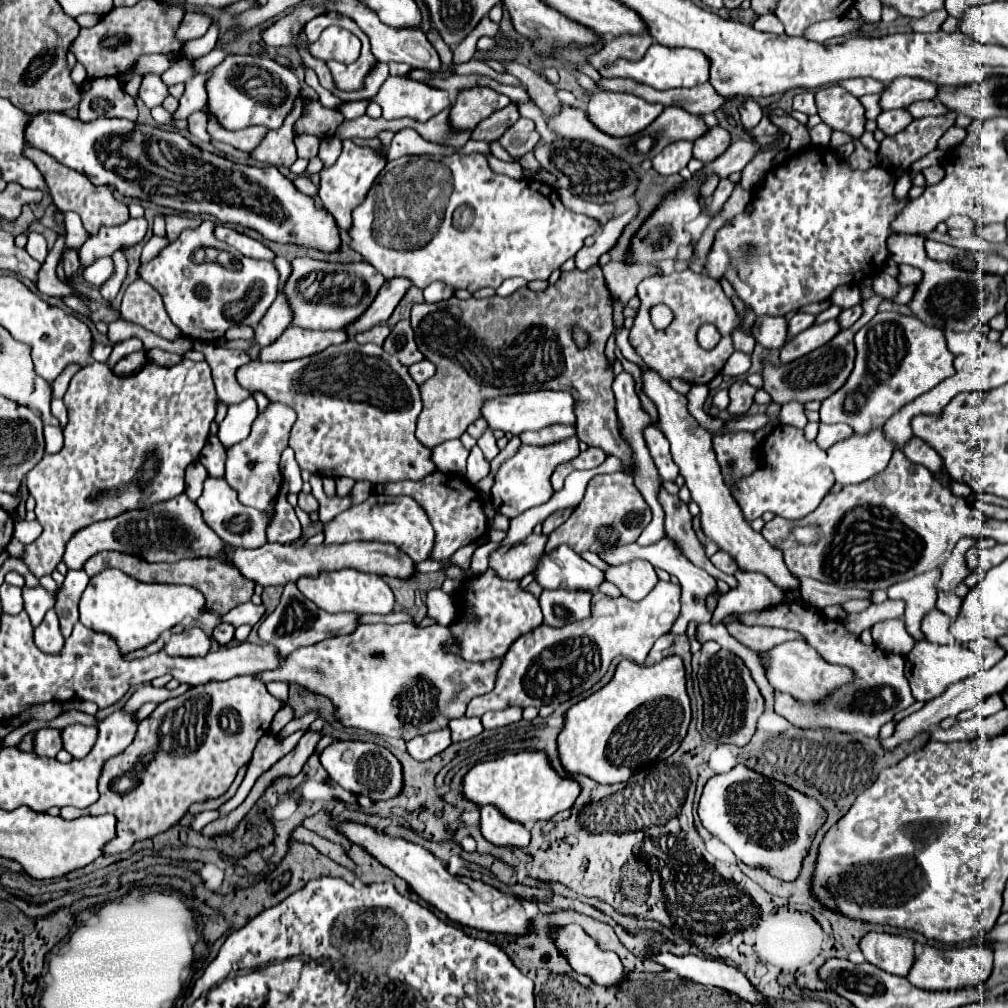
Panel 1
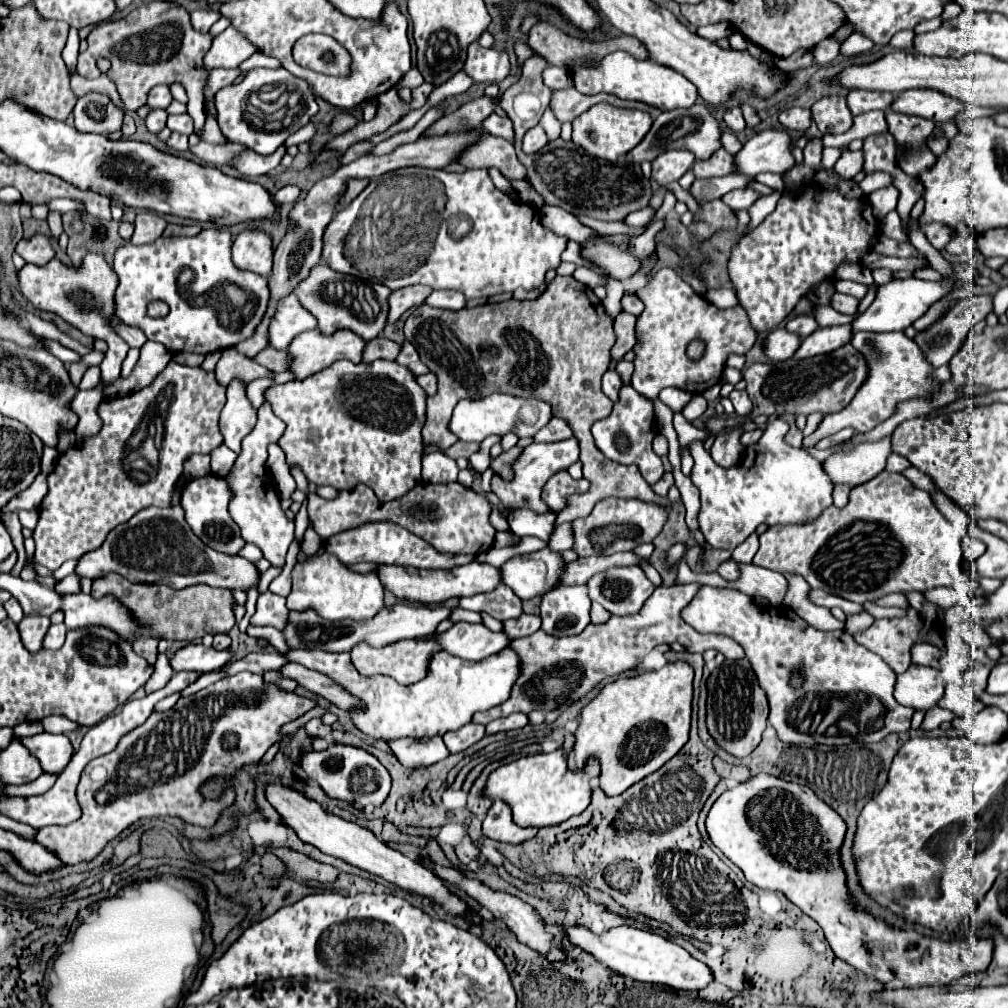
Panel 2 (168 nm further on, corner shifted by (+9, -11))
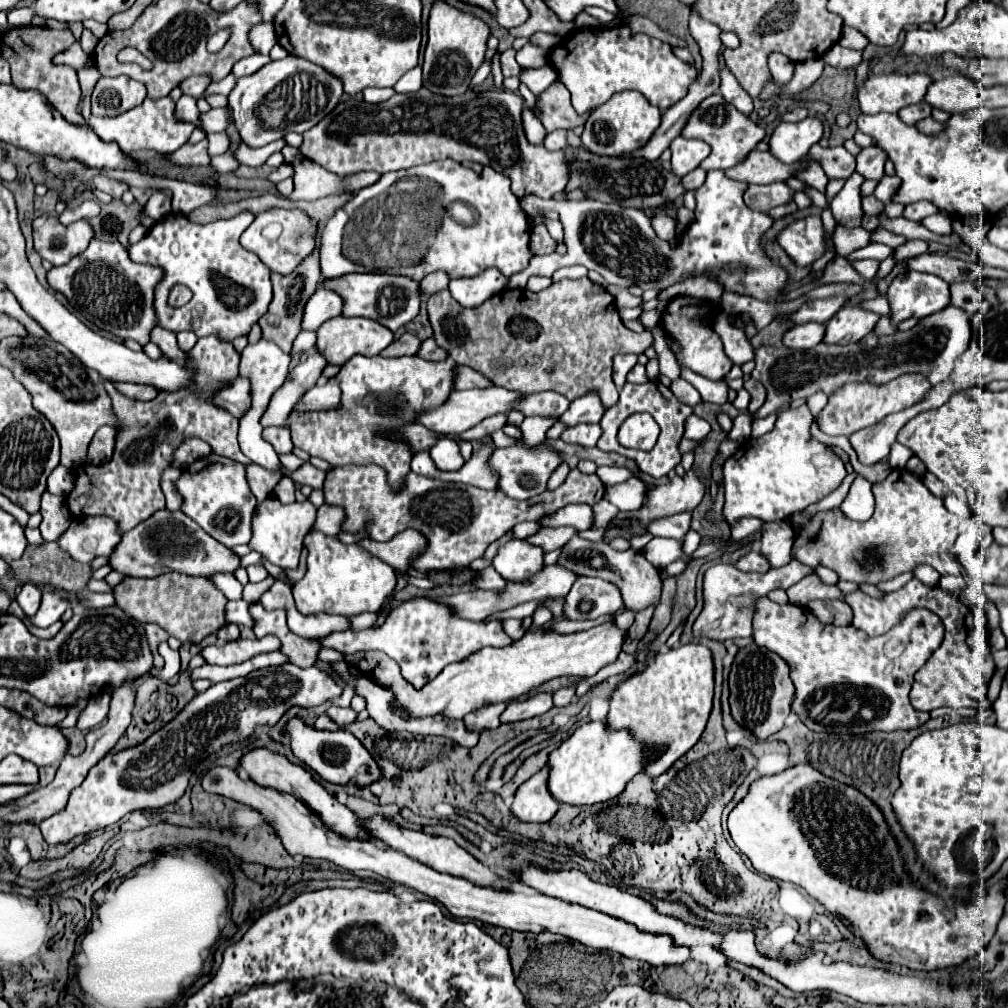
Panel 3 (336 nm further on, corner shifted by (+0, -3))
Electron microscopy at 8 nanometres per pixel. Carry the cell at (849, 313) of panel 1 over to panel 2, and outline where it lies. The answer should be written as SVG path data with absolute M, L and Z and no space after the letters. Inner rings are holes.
M951 263L951 275L943 275L941 281L921 281L921 279L913 279L913 277L893 279L887 285L881 285L877 289L875 301L869 305L869 309L865 313L859 313L851 321L851 329L853 329L853 333L857 333L857 331L875 331L875 333L903 331L909 325L913 325L913 321L917 321L921 315L925 315L927 309L935 301L945 297L947 293L961 289L961 287L971 289L975 277L977 277L977 269L973 267L973 263Z

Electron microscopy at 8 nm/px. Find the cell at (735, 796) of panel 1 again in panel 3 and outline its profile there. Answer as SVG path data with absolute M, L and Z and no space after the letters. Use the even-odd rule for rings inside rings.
M810 763L794 765L778 775L754 781L750 793L730 813L728 831L758 873L802 887L830 913L850 921L850 929L862 937L870 953L882 961L926 971L960 965L966 959L976 957L980 949L990 943L1002 917L1006 903L1004 889L978 895L974 903L960 905L952 913L952 919L942 913L940 897L916 885L904 869L896 837L892 835L880 807L874 801L868 801L858 789L852 789L852 785L822 775Z

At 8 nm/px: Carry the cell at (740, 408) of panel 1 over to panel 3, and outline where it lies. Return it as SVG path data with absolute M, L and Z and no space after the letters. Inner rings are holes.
M746 379L744 381L744 389L750 393L750 397L752 397L752 401L750 401L750 405L748 405L748 411L750 413L756 413L762 405L764 405L764 401L766 401L766 389L764 389L764 385L760 383L760 381L756 381L756 379Z

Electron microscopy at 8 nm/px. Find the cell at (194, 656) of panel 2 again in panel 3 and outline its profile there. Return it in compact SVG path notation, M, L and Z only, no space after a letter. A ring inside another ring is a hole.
M268 635L262 639L238 639L238 641L226 643L224 647L210 645L202 651L202 657L212 665L234 665L234 663L244 663L258 653L268 653L278 649L280 649L280 639L274 635Z

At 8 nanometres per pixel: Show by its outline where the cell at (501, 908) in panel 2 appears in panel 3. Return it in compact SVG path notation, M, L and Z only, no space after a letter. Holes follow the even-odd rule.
M374 815L366 821L362 821L362 827L368 831L368 835L372 839L378 839L382 841L386 847L392 847L396 851L402 851L404 855L440 871L440 873L450 873L450 875L456 875L456 877L464 877L468 881L474 881L476 885L490 885L490 887L504 887L506 883L510 883L510 879L504 879L504 877L498 877L494 871L490 871L486 865L482 865L478 859L474 859L470 853L466 853L462 847L458 847L452 839L448 837L432 837L432 835L426 835L426 833L420 833L420 831L410 831L410 829L404 829L400 825L396 825L394 821L390 819L384 819L380 815Z

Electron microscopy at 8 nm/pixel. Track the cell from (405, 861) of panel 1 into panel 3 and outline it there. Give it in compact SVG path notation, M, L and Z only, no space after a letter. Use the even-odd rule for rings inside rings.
M258 747L258 749L252 749L252 751L244 753L242 759L240 759L240 765L248 773L248 777L254 779L256 783L272 787L272 789L278 789L278 791L284 791L284 793L290 793L296 799L304 801L318 817L322 817L326 821L326 825L330 825L332 831L336 831L336 833L340 833L344 837L350 837L350 839L358 837L360 833L364 833L364 829L360 827L358 815L354 815L348 807L340 805L336 801L336 797L332 797L320 783L316 783L304 767L290 763L284 755L278 755L278 753L270 751L270 749L260 749Z

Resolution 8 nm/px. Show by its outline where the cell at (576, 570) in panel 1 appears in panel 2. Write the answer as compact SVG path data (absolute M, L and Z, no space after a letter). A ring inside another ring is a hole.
M541 549L507 561L501 567L501 579L519 599L533 599L555 589L555 581L559 581L563 567L565 561L561 553Z

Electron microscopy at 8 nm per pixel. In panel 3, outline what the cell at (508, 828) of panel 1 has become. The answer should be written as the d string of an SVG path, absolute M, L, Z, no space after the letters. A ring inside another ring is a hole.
M548 765L520 785L514 803L510 807L518 819L526 823L546 823L556 815L560 803L552 797L552 793L548 793L546 783L548 783Z

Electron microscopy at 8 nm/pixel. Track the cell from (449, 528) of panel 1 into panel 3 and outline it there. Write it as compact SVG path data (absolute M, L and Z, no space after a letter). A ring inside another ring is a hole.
M346 465L328 471L324 481L324 495L326 505L342 505L346 509L348 519L344 523L344 531L356 533L370 525L370 539L382 543L390 541L396 533L402 533L402 529L420 531L428 545L422 555L412 561L412 567L420 573L430 573L468 567L474 559L484 555L490 543L498 541L516 523L538 521L556 513L568 503L596 505L604 497L604 485L598 475L586 475L578 469L572 469L566 483L558 489L546 491L534 499L516 501L506 493L500 493L500 489L486 491L464 483L446 483L410 471L408 477L404 477L404 489L396 493L388 485L384 469L376 465Z

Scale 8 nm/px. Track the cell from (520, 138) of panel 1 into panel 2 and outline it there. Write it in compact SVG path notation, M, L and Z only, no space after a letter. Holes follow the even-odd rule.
M537 125L537 127L531 127L525 135L523 135L523 143L521 143L521 149L523 153L537 153L541 147L547 145L547 135L545 131Z

